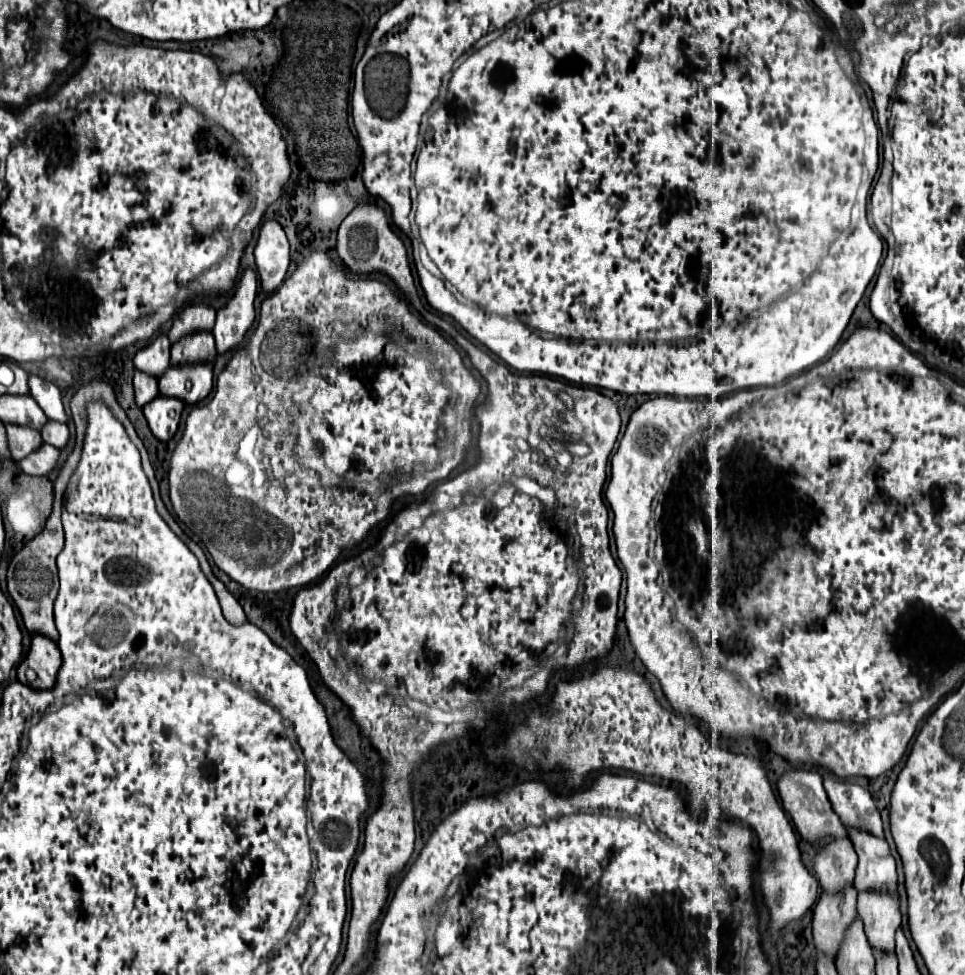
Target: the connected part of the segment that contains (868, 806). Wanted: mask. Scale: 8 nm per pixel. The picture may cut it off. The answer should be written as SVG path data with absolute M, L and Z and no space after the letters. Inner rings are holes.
M831 773L823 777L823 785L835 813L847 829L857 829L875 837L883 837L881 815L867 789L849 781L841 781Z

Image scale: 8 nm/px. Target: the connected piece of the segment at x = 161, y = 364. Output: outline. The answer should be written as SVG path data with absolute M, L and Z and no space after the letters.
M159 335L155 341L151 341L147 347L139 349L133 363L137 371L143 371L147 375L163 375L163 371L169 367L169 339L167 335Z

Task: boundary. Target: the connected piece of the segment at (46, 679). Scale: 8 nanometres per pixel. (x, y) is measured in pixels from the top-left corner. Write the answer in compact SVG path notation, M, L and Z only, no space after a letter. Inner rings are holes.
M33 635L33 643L29 649L29 655L25 657L25 661L19 665L17 669L17 677L23 685L29 685L31 689L43 691L43 689L51 689L55 687L55 679L57 679L57 671L61 667L61 653L57 649L57 645L43 637L43 635ZM27 669L33 669L37 679L33 683L27 681L25 673Z

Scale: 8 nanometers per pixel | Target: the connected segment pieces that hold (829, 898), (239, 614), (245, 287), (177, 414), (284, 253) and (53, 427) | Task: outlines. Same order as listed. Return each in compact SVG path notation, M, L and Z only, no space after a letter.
M853 885L837 895L821 895L813 913L813 941L819 953L831 959L837 957L839 947L843 945L843 935L857 915L855 901L857 891Z
M201 557L201 559L199 559L199 563L201 563L203 573L205 573L205 575L207 575L207 579L211 581L211 585L215 587L215 593L217 593L217 599L219 599L219 603L221 603L221 609L223 609L225 619L227 619L231 625L247 623L247 617L245 617L245 613L243 613L241 605L239 605L239 603L237 603L237 599L227 591L227 587L225 587L225 585L215 577L215 575L213 575L211 565L209 565L207 557Z
M247 269L243 271L235 293L227 301L223 309L217 311L217 323L213 327L213 337L217 343L217 353L227 353L241 345L245 333L251 329L255 321L255 301L257 293L257 275Z
M159 395L155 401L151 401L143 407L149 429L159 441L167 443L167 441L173 439L173 435L179 429L183 407L185 405L179 399L163 397L163 395Z
M273 219L265 221L255 247L255 265L263 291L273 293L285 281L289 261L289 241L283 227Z
M49 421L43 429L41 429L41 435L45 439L45 443L57 447L57 449L63 449L69 441L69 431L67 431L67 425L63 423L55 423L55 421Z

